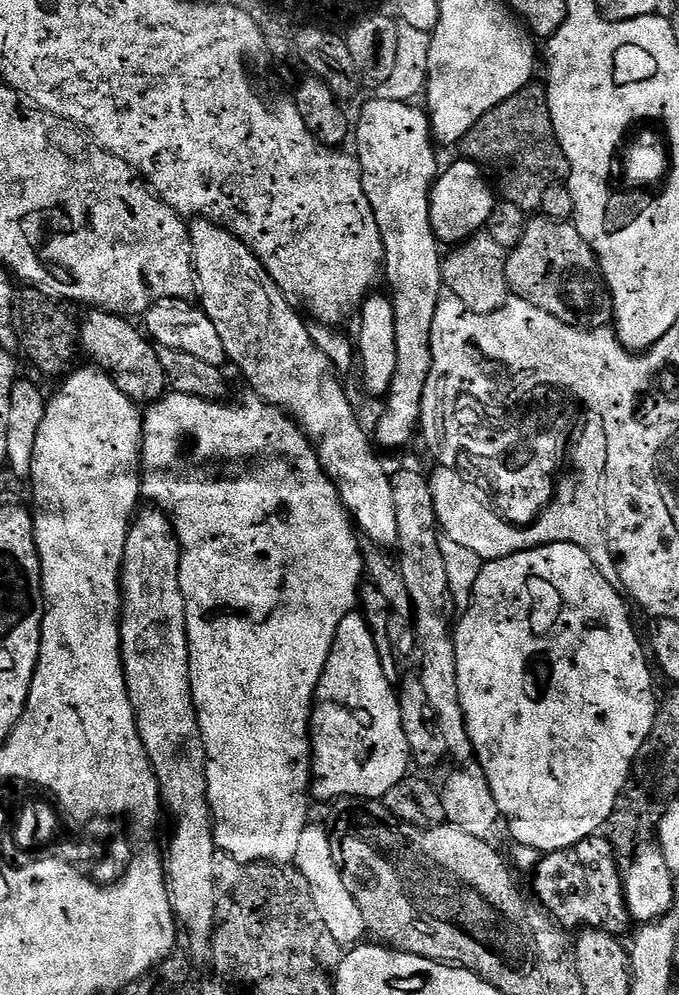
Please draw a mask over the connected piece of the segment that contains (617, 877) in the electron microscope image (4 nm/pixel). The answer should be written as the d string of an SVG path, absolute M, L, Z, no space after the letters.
M604 834L588 836L582 842L557 852L543 853L530 876L537 898L544 903L543 911L548 913L557 925L568 930L576 927L579 929L583 926L584 928L598 928L612 935L622 936L628 926L631 927L632 919L624 898L622 874L618 868L616 870L616 857L618 857L617 850L613 848L611 841Z

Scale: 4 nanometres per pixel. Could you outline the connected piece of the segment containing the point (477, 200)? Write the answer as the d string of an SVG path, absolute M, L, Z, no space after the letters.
M457 159L457 164L439 173L428 197L429 225L441 245L459 246L487 225L498 200L483 171L472 160Z

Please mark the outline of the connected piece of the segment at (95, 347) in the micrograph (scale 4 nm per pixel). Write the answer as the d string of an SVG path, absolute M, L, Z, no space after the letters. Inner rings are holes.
M100 309L89 311L86 320L81 321L78 330L78 342L81 351L86 352L89 360L99 371L107 373L113 383L117 386L126 398L130 398L132 403L137 406L147 406L156 403L161 396L165 395L167 382L163 368L160 364L155 345L145 336L140 336L139 332L131 325L133 324L125 317L116 316Z

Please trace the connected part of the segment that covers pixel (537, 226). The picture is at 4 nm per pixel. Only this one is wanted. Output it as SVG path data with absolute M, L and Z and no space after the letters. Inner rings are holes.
M529 219L515 248L507 253L505 281L517 288L521 298L556 312L558 322L575 324L605 323L610 316L606 286L598 271L598 258L577 231L575 223Z

